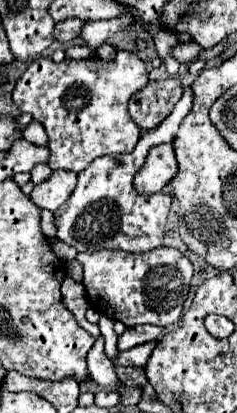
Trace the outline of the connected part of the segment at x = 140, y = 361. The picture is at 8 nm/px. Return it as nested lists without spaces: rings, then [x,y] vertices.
[[[146,342],[146,344],[140,344],[140,346],[134,346],[126,352],[120,352],[116,362],[122,364],[122,366],[136,366],[136,368],[144,368],[148,364],[148,358],[152,354],[152,350],[156,348],[156,342]]]

